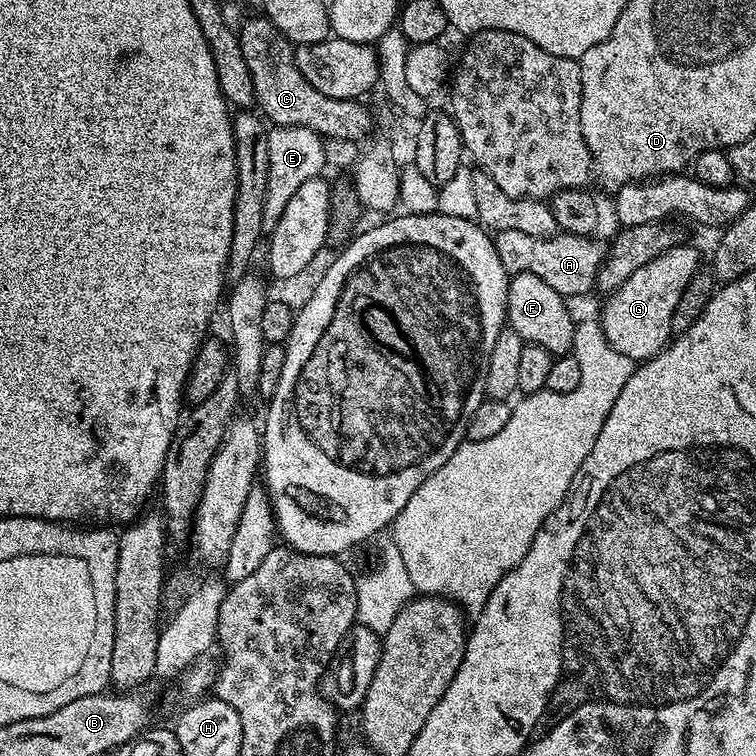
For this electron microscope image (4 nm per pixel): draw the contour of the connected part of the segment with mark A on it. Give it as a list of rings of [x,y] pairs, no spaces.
[[[502,230],[495,233],[494,239],[496,241],[496,249],[498,250],[498,258],[502,258],[502,266],[507,270],[509,274],[515,274],[517,272],[525,272],[526,274],[535,274],[536,277],[542,278],[542,282],[546,282],[546,286],[551,286],[553,290],[558,290],[558,294],[565,298],[573,298],[572,296],[584,296],[588,291],[593,291],[596,288],[596,275],[601,266],[604,265],[606,259],[606,248],[602,243],[599,244],[599,239],[590,236],[575,236],[569,232],[560,232],[554,236],[535,236],[534,234],[522,234],[518,230]]]

